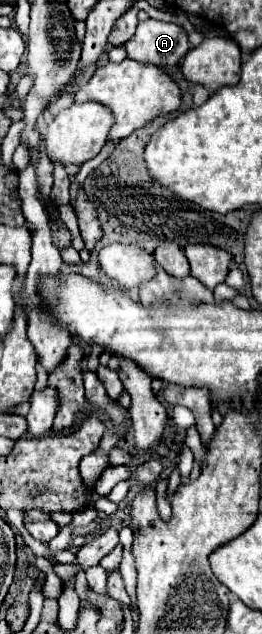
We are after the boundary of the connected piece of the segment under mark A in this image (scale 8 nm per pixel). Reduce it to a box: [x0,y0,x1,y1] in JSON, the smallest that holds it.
[123,19,189,67]

